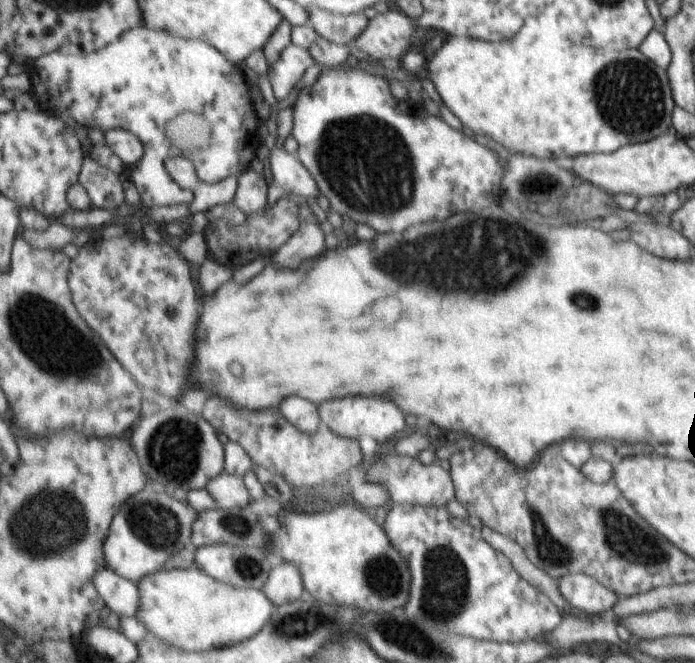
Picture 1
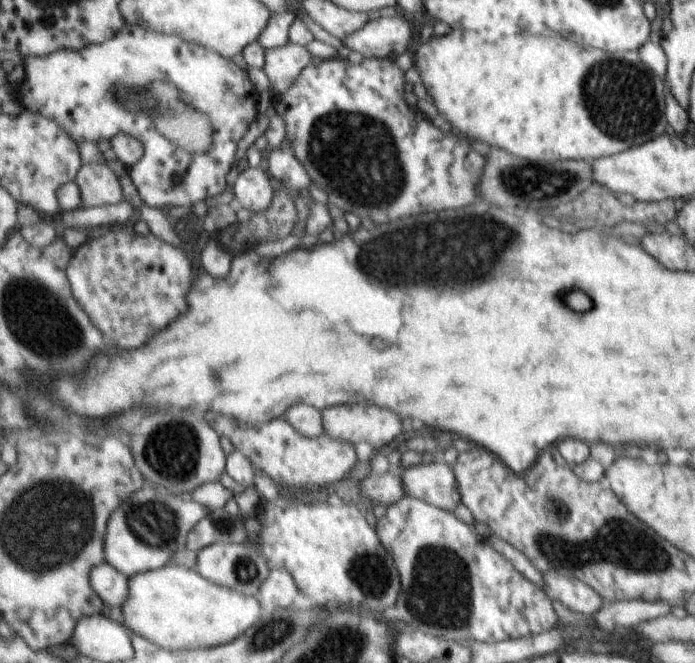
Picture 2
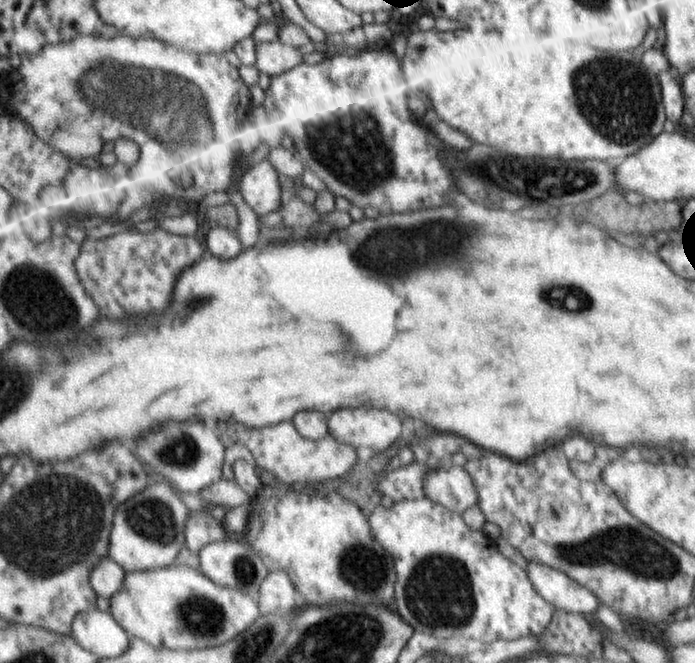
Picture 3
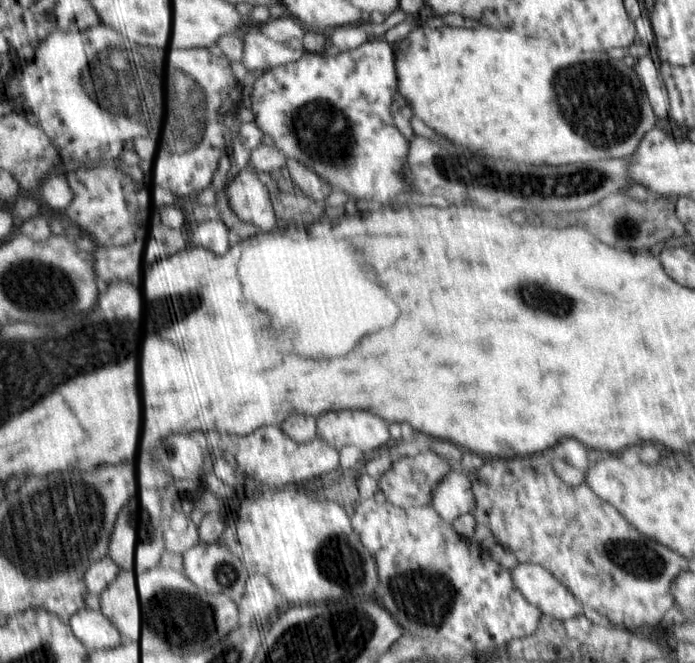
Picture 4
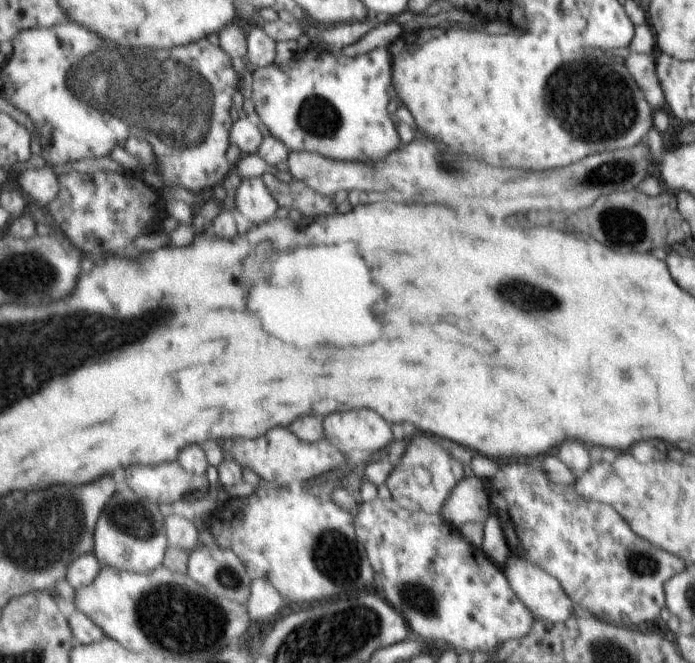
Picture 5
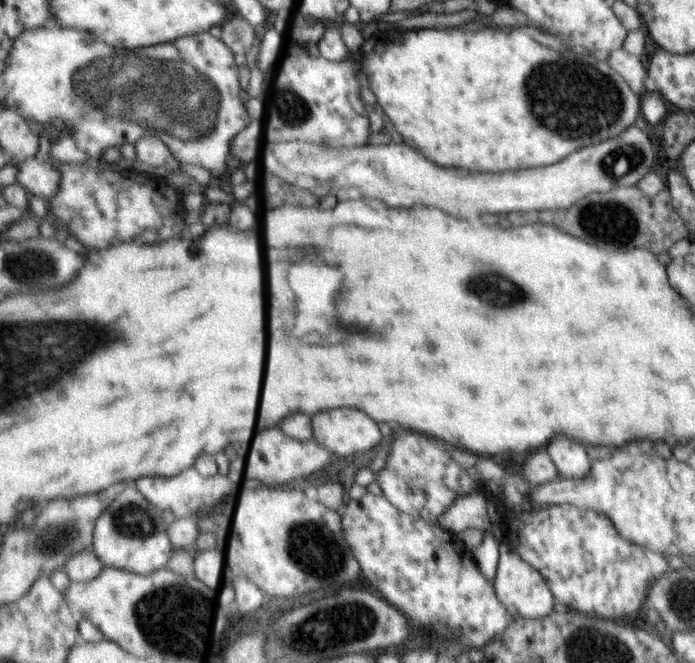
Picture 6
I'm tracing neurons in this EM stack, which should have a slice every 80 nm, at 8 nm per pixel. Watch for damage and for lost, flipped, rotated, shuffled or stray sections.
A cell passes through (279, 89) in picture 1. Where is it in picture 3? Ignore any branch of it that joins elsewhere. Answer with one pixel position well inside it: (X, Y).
(275, 58)

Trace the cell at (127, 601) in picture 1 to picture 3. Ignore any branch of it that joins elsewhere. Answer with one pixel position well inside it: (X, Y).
(107, 578)

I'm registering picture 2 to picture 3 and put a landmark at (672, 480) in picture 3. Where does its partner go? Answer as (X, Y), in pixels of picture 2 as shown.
(668, 482)

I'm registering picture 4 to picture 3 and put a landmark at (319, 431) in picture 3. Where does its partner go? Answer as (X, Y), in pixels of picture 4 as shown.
(307, 433)

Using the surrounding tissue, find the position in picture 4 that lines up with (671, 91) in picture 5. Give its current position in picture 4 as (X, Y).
(668, 91)

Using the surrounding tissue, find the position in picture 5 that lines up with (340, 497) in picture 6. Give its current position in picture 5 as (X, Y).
(347, 498)

